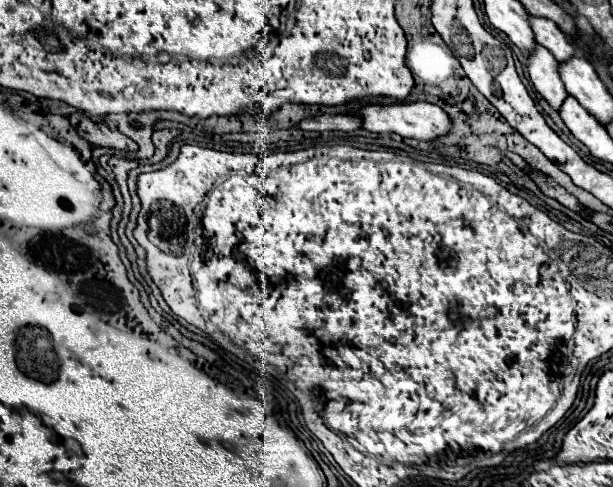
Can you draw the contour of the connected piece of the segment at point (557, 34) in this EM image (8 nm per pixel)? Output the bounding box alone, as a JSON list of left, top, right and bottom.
[530,16,576,62]

